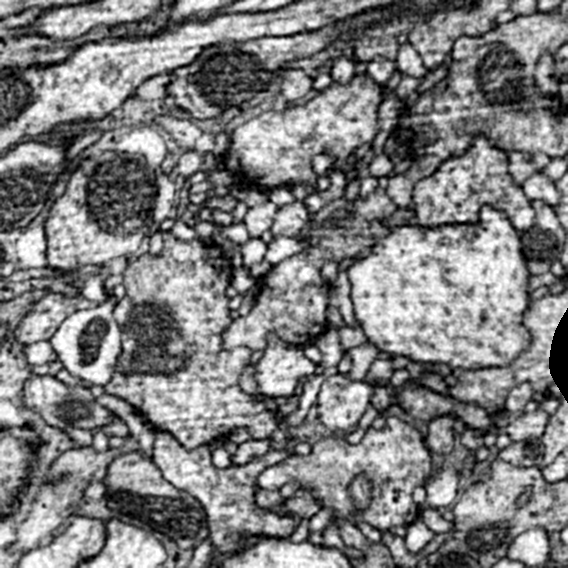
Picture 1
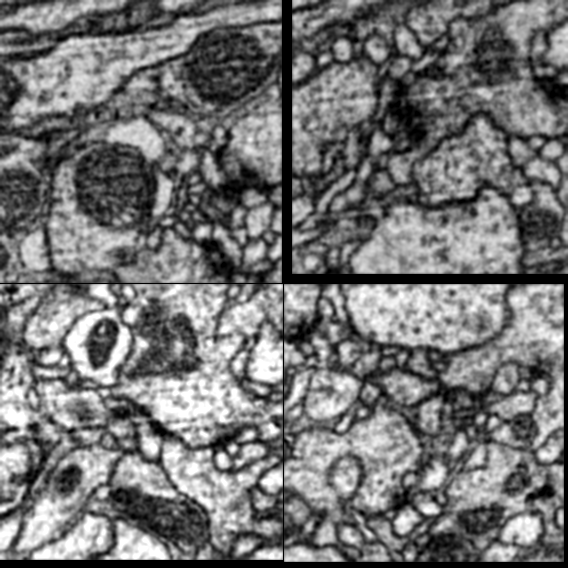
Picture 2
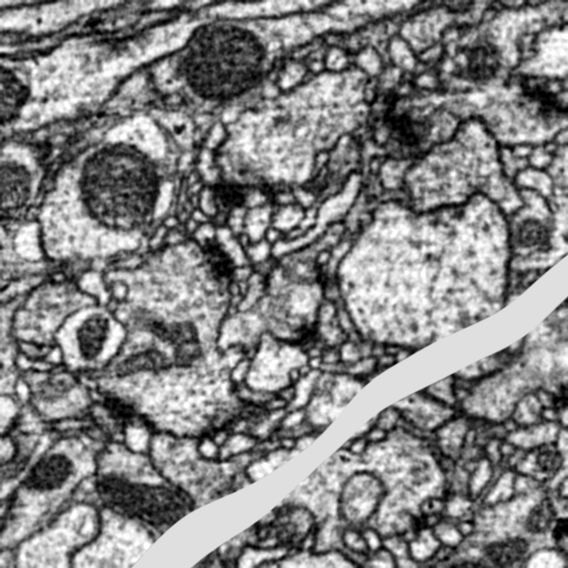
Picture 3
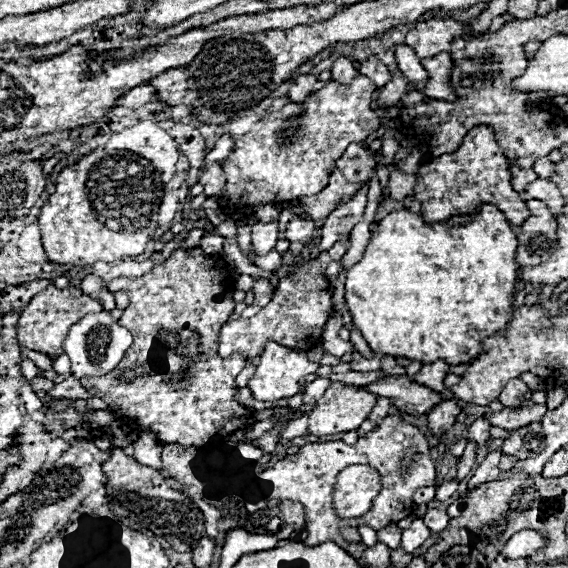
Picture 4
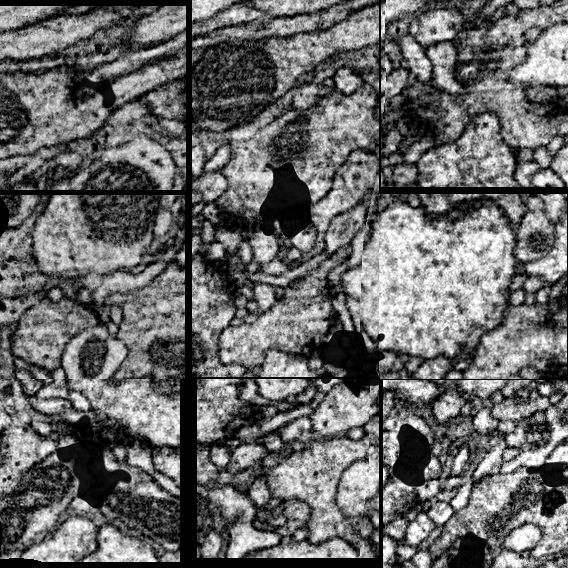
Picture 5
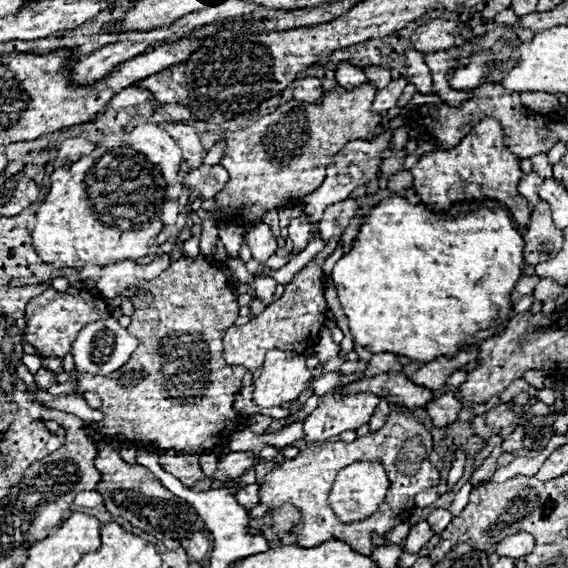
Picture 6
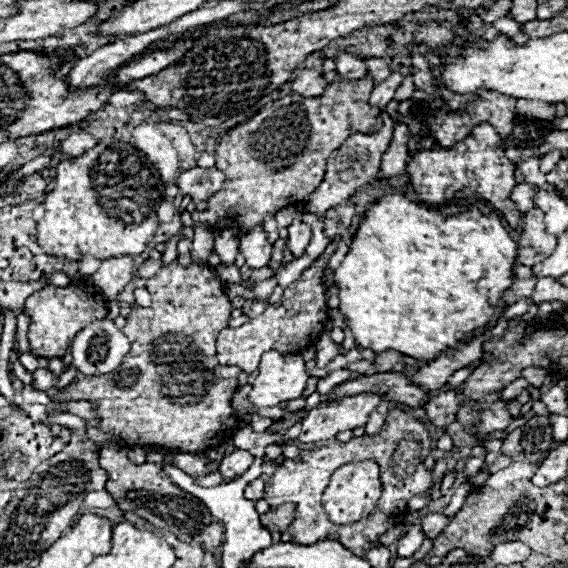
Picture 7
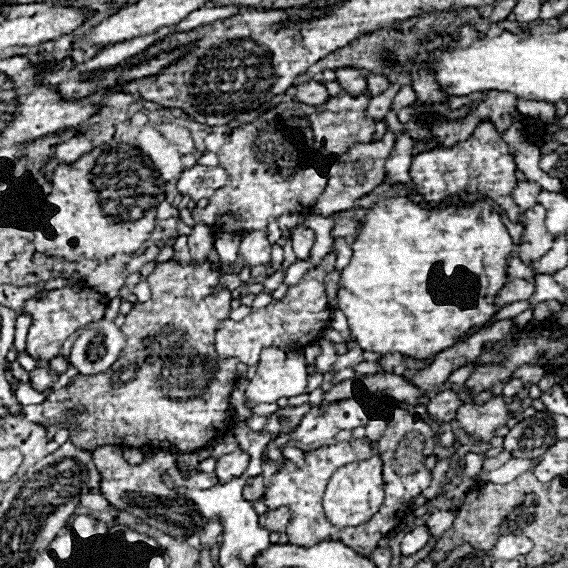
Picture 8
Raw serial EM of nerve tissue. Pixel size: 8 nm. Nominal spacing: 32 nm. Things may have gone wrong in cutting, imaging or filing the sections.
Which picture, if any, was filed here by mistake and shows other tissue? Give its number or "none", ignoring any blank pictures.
none

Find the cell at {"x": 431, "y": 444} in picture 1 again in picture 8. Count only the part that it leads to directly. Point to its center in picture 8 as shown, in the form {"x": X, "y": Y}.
{"x": 443, "y": 407}

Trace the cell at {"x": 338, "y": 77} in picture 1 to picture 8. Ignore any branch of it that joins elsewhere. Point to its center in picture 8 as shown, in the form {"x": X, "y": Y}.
{"x": 352, "y": 82}

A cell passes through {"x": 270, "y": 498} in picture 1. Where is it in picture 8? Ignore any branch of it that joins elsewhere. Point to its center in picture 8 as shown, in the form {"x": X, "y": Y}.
{"x": 253, "y": 490}

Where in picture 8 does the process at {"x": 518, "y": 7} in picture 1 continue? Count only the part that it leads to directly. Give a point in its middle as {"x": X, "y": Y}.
{"x": 527, "y": 11}

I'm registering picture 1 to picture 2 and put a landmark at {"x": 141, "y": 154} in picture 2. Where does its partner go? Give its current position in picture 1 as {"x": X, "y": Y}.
{"x": 147, "y": 158}

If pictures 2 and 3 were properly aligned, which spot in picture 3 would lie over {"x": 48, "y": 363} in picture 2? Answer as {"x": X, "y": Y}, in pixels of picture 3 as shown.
{"x": 37, "y": 356}

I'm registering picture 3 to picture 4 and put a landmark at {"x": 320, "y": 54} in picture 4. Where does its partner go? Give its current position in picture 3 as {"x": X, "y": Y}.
{"x": 313, "y": 45}

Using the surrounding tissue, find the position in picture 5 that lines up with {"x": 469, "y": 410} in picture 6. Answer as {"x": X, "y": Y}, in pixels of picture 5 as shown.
{"x": 472, "y": 403}

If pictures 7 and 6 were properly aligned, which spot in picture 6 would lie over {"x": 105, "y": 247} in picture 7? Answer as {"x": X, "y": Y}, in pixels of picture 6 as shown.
{"x": 103, "y": 252}

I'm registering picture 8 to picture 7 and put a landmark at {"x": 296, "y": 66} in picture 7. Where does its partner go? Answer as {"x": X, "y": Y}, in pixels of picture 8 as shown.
{"x": 298, "y": 73}

